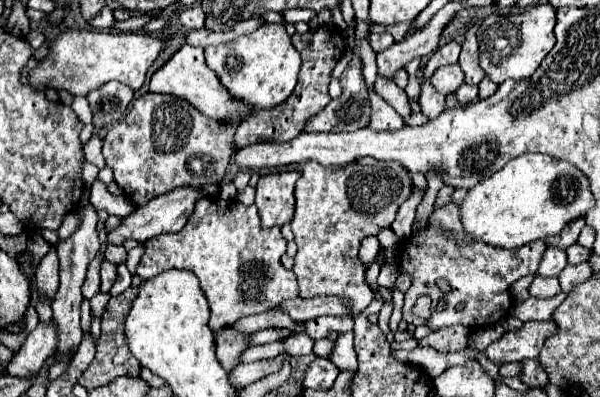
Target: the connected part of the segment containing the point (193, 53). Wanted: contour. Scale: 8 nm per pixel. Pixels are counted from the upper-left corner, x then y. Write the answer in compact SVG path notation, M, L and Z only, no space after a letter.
M184 44L150 80L150 90L152 92L160 92L160 94L172 94L178 98L188 100L196 110L200 110L204 116L214 118L214 120L222 120L222 122L230 122L230 124L240 124L242 118L246 118L252 110L248 104L236 100L234 96L228 94L228 90L222 86L220 78L214 74L214 70L210 70L204 62L204 50L202 48L194 48Z

